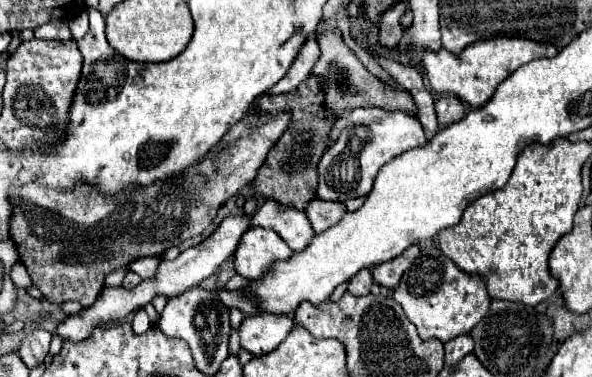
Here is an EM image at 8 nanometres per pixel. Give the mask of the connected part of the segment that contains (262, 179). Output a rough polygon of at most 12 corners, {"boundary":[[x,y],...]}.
{"boundary":[[315,75],[297,91],[263,95],[259,109],[289,111],[253,189],[305,209],[335,117]]}

